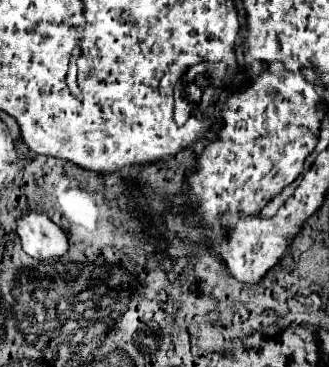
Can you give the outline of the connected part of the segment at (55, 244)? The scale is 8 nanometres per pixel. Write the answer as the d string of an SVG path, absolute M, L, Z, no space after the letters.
M30 211L22 215L22 219L18 221L18 235L22 249L38 261L58 259L70 251L66 233L42 213L38 215Z

